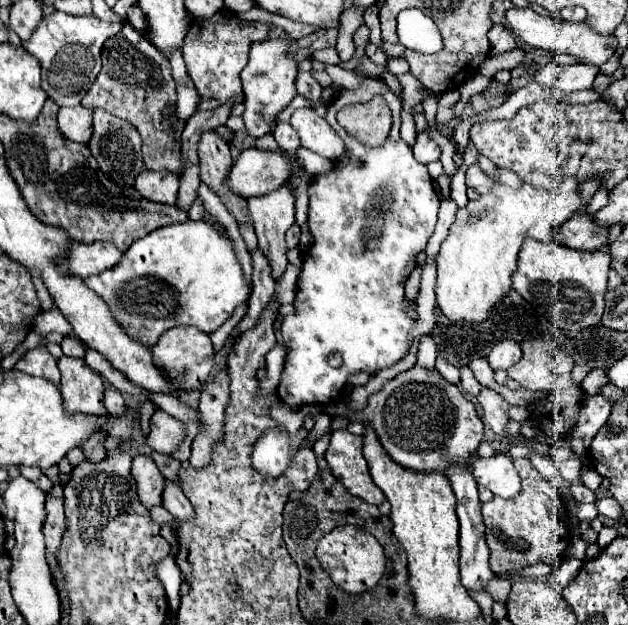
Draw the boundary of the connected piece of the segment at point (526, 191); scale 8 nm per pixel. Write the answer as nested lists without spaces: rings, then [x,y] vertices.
[[[573,176],[561,180],[557,194],[535,190],[529,184],[523,184],[519,190],[495,184],[489,194],[459,208],[457,220],[437,254],[435,294],[441,312],[453,322],[485,322],[491,308],[511,290],[511,274],[515,272],[515,260],[523,240],[533,238],[551,242],[553,228],[561,226],[581,210],[581,194]]]

